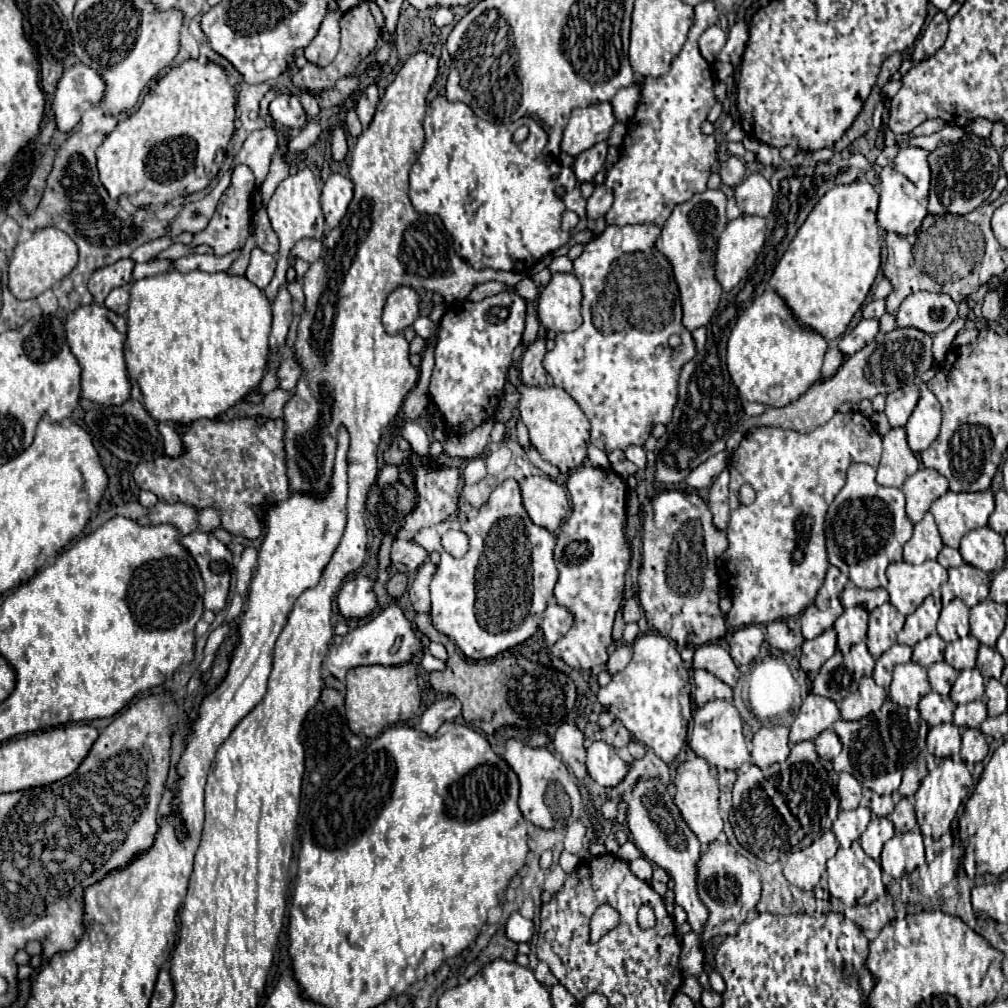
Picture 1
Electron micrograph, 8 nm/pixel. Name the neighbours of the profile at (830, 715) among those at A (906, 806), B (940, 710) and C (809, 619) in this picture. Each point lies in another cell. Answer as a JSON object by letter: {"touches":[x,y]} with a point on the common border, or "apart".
{"A":"apart","B":"apart","C":"apart"}

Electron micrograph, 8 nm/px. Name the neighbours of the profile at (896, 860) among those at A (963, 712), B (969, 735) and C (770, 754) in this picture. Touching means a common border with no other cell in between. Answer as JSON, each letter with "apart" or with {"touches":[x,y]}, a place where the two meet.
{"A":"apart","B":"apart","C":"apart"}

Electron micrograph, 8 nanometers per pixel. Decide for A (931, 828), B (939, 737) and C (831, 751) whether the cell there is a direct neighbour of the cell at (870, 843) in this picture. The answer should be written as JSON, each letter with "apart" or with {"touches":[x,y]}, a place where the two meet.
{"A":"apart","B":"apart","C":"apart"}

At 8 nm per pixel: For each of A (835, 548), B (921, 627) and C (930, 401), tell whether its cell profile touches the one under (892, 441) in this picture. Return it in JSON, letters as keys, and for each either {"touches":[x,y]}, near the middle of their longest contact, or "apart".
{"A":{"touches":[883,484]},"B":"apart","C":{"touches":[907,441]}}

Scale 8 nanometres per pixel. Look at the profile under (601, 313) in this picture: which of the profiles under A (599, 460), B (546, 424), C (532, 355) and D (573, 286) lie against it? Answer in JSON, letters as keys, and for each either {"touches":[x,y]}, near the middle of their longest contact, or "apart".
{"A":{"touches":[598,447]},"B":{"touches":[578,406]},"C":{"touches":[545,368]},"D":{"touches":[581,305]}}

